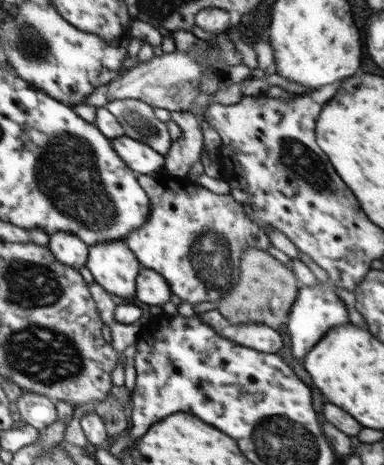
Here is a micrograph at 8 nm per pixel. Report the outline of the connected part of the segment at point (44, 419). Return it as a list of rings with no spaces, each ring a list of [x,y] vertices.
[[[24,391],[16,401],[18,414],[27,426],[36,427],[39,431],[58,419],[57,402],[44,395]]]

